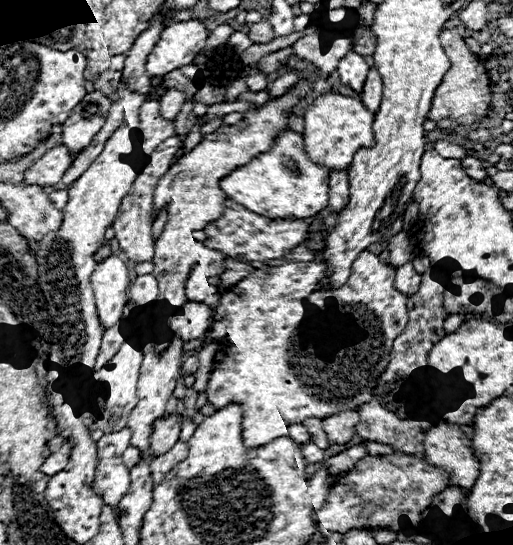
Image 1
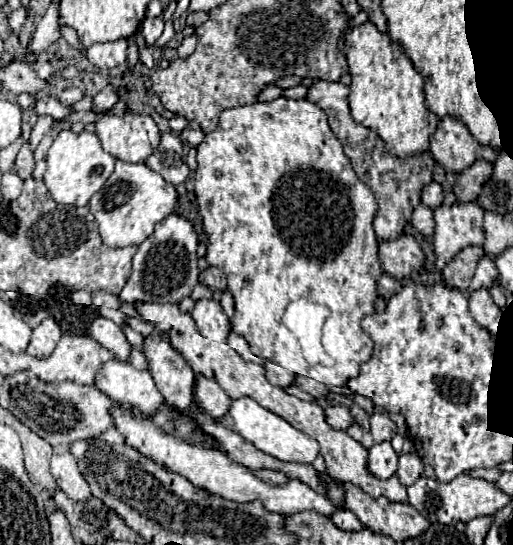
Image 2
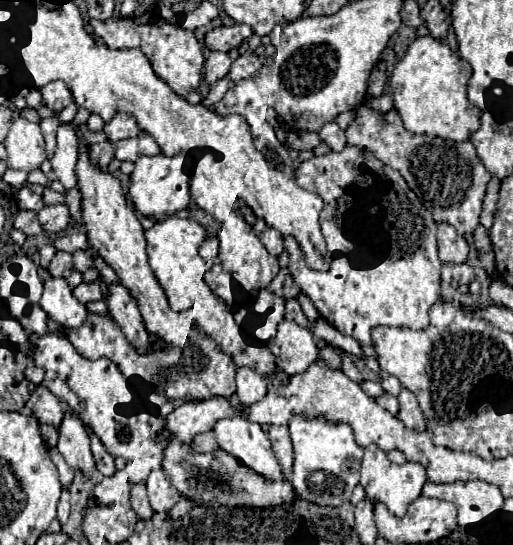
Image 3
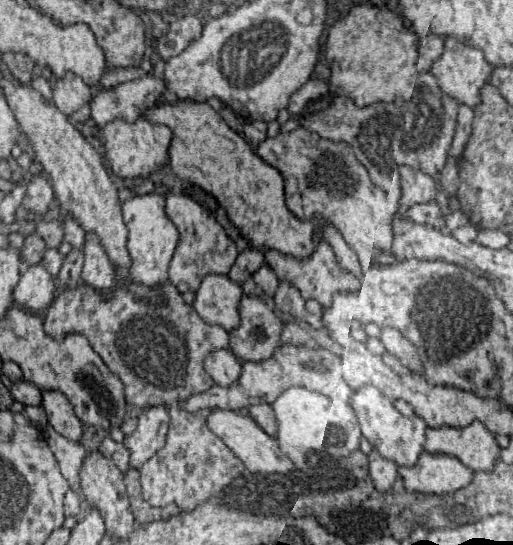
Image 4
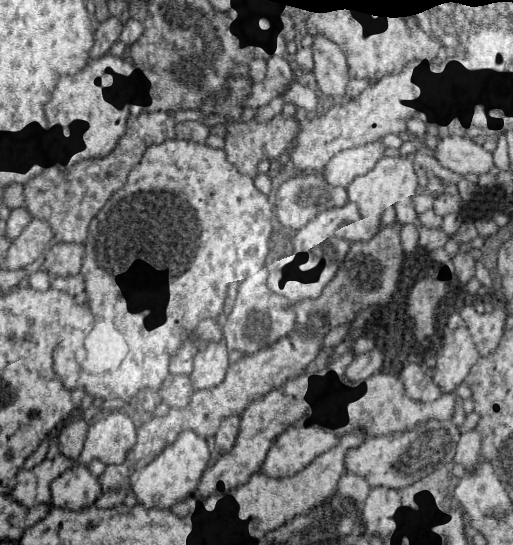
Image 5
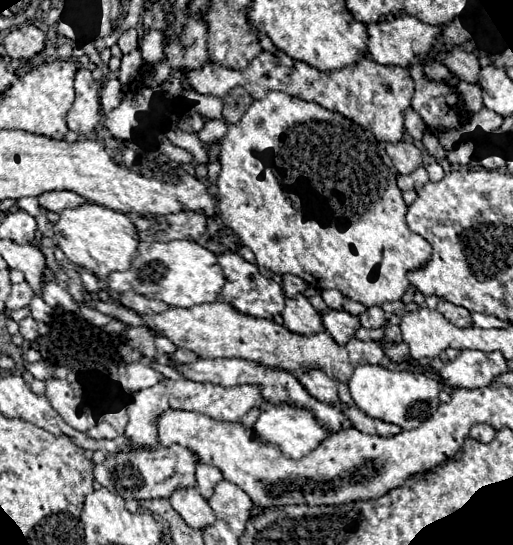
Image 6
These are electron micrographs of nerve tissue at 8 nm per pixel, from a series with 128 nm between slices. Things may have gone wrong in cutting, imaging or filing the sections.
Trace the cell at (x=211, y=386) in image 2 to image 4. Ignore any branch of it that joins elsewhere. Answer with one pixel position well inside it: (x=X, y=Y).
(x=223, y=366)

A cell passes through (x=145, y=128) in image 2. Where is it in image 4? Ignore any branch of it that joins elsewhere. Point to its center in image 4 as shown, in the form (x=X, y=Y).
(x=72, y=92)

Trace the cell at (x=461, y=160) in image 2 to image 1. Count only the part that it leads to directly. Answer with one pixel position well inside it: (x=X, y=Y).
(x=448, y=448)

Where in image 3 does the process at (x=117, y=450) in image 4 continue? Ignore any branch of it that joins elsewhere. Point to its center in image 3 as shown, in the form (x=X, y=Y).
(x=105, y=462)

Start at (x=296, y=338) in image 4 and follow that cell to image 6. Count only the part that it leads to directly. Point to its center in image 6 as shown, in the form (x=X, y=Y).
(x=374, y=317)

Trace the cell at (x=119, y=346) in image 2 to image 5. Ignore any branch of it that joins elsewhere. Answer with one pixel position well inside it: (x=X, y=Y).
(x=362, y=366)

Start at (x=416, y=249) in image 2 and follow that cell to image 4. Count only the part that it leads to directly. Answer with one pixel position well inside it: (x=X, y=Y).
(x=417, y=186)

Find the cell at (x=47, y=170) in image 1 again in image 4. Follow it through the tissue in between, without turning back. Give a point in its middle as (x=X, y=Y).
(x=61, y=415)

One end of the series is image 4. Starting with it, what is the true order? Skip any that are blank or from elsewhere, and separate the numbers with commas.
4, 3, 1, 6, 5, 2

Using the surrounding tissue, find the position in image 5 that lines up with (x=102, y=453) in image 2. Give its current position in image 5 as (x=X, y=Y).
(x=344, y=499)

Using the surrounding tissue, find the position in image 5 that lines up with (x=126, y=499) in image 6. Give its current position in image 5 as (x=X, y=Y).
(x=445, y=460)

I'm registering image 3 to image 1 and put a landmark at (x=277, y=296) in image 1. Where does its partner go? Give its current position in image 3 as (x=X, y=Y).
(x=312, y=264)

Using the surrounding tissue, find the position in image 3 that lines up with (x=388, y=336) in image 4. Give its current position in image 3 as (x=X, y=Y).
(x=399, y=389)

